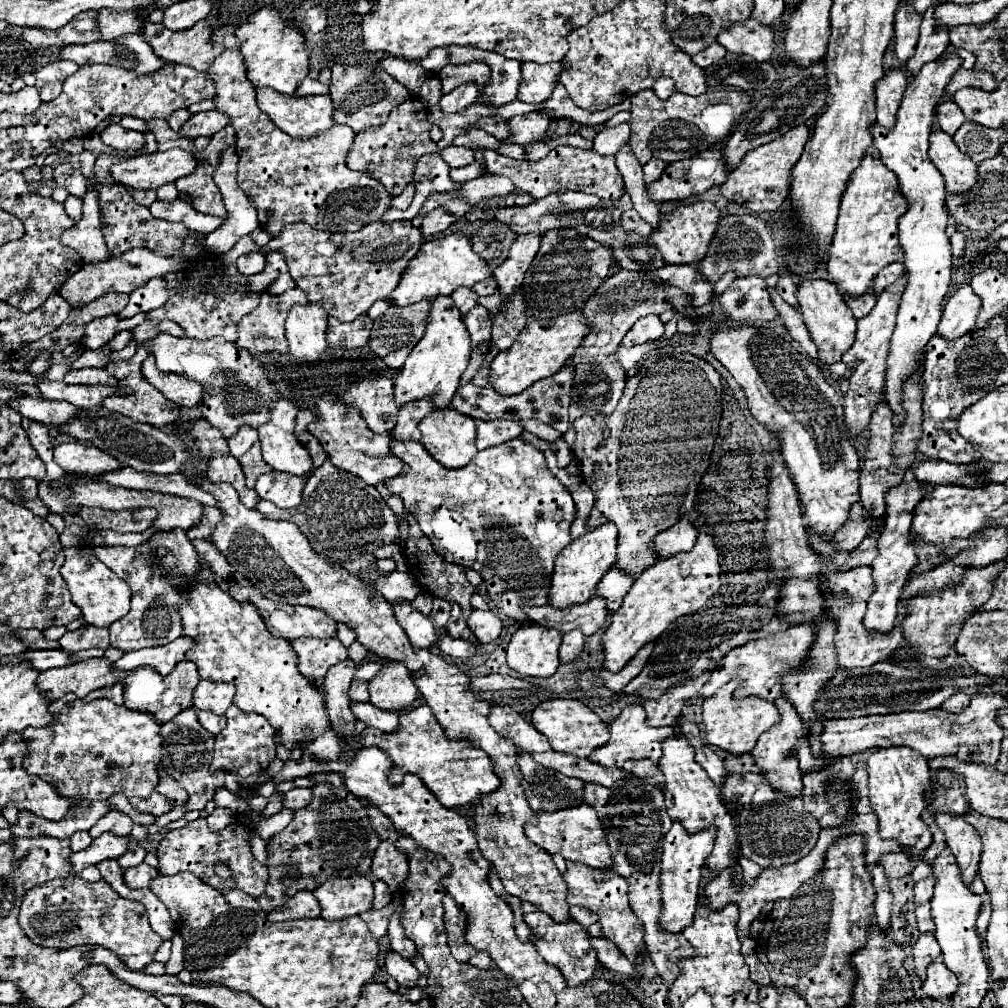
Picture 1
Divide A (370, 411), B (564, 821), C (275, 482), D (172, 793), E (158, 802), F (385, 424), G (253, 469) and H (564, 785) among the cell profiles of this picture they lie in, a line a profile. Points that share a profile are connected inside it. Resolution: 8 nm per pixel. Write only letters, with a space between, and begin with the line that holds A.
A F
B
C
D
E
G
H

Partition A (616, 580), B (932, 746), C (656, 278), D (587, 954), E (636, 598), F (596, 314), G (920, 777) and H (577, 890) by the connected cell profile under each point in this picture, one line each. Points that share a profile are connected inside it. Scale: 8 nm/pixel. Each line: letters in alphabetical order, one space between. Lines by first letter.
A
B
C F
D
E
G
H

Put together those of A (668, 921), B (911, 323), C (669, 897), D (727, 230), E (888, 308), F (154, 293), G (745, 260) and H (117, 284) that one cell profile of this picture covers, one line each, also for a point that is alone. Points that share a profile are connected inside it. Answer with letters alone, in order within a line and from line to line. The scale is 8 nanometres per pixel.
A C
B
D G
E
F
H

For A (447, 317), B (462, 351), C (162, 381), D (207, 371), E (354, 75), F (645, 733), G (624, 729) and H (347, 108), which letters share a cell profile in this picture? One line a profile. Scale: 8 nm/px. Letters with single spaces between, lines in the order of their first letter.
A B
C
D
E H
F G

